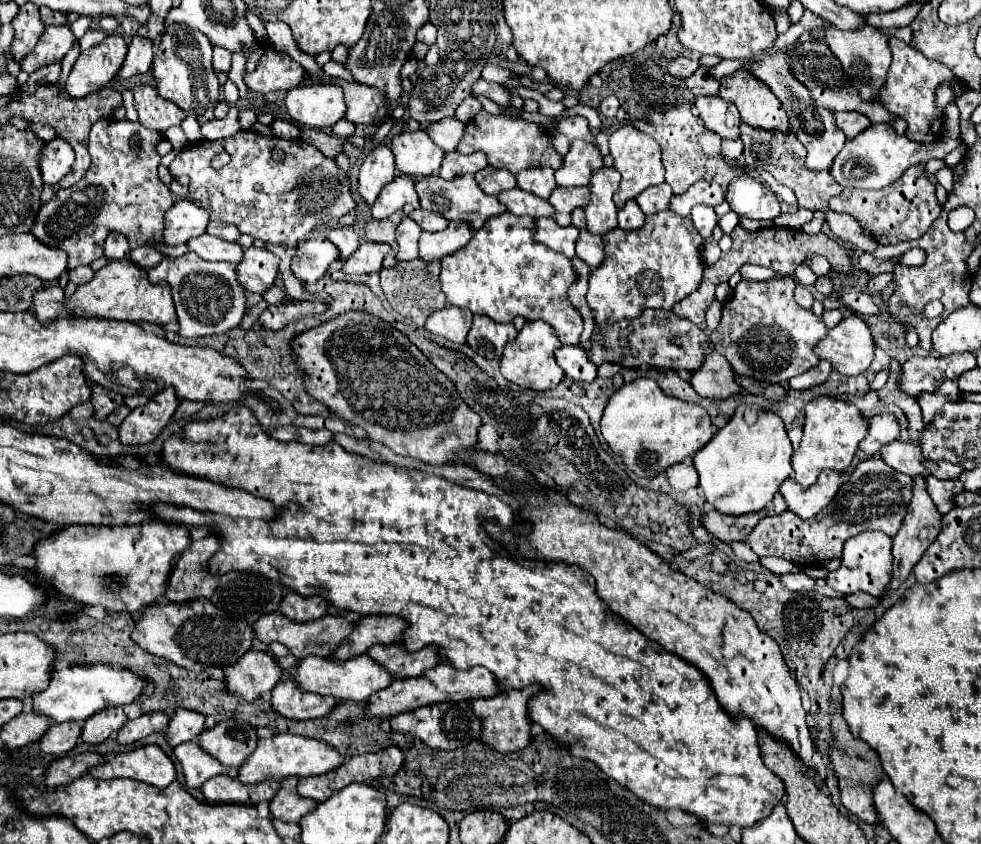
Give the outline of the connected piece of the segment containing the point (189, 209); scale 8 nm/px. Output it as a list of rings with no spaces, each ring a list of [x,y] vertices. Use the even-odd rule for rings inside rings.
[[[180,199],[170,211],[164,213],[164,229],[162,239],[166,245],[180,245],[186,243],[190,237],[198,237],[206,231],[208,225],[206,209],[196,205],[194,201]]]

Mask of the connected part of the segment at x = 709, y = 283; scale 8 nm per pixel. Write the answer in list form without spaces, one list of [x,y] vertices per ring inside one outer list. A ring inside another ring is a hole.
[[[740,225],[734,227],[732,231],[732,249],[728,253],[722,253],[722,257],[710,265],[706,271],[704,271],[704,279],[702,279],[702,285],[690,293],[690,297],[686,297],[684,301],[680,301],[678,305],[674,305],[674,313],[678,313],[680,317],[686,317],[690,319],[692,323],[696,323],[700,329],[706,329],[706,321],[704,321],[704,313],[708,309],[708,305],[714,301],[714,289],[718,283],[722,281],[728,281],[742,265],[746,263],[754,263],[754,265],[762,265],[762,267],[770,267],[776,271],[776,275],[792,275],[794,269],[798,265],[804,263],[806,255],[808,253],[816,253],[816,255],[822,255],[828,259],[832,271],[838,271],[838,273],[846,273],[850,275],[854,269],[852,269],[852,259],[850,259],[850,251],[840,247],[832,237],[828,237],[826,233],[818,233],[818,235],[808,235],[804,231],[796,231],[796,229],[784,229],[784,227],[766,227],[766,229],[758,229],[758,231],[748,231]]]

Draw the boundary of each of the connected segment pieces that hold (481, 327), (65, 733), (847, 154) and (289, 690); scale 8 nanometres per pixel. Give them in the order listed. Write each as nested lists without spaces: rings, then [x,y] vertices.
[[[474,315],[466,343],[486,359],[500,359],[504,345],[510,343],[516,335],[518,331],[512,323],[496,323],[490,321],[490,317]]]
[[[76,721],[56,723],[40,739],[40,749],[44,753],[52,753],[52,755],[68,753],[76,747],[76,743],[80,739],[80,733],[82,733],[82,723],[76,723]]]
[[[872,123],[860,135],[846,141],[844,149],[834,159],[830,175],[842,187],[882,189],[882,187],[892,185],[896,179],[900,179],[908,167],[924,165],[928,159],[944,159],[950,151],[958,149],[960,145],[964,145],[964,141],[960,141],[960,137],[950,139],[948,135],[942,135],[942,139],[938,139],[936,143],[928,143],[928,145],[916,143],[916,141],[910,141],[906,135],[896,135],[896,131],[890,123]]]
[[[290,677],[278,681],[272,689],[272,709],[288,719],[318,719],[328,715],[334,705],[334,697],[304,691]]]

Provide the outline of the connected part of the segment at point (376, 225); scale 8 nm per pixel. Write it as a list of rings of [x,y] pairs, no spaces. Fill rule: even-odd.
[[[394,213],[394,217],[388,217],[386,221],[378,221],[378,219],[370,219],[364,227],[366,235],[364,239],[366,241],[372,241],[372,243],[388,243],[392,247],[392,253],[390,257],[386,259],[386,267],[394,265],[396,263],[396,251],[398,251],[398,243],[396,243],[396,237],[394,237],[394,231],[398,227],[398,221],[402,221],[404,213]]]

